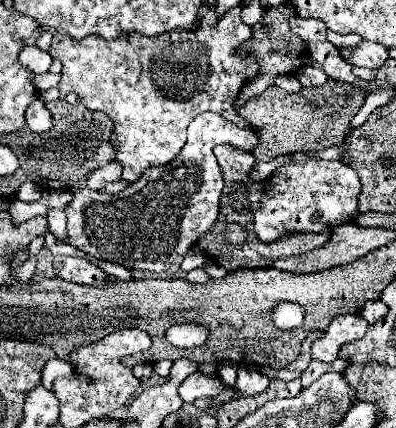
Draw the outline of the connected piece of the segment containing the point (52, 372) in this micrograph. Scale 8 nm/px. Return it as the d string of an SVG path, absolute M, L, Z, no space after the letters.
M48 360L46 362L46 366L44 366L44 370L42 370L42 386L44 388L52 388L52 382L56 380L56 378L60 378L60 376L70 376L72 374L72 366L70 364L66 364L64 360Z

